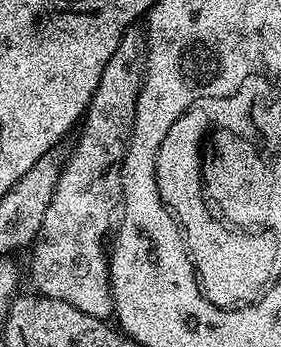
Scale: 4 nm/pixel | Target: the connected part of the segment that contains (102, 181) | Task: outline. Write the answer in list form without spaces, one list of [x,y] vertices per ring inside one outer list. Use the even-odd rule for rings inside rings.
[[[132,25],[121,37],[113,57],[109,57],[101,81],[97,81],[97,89],[78,128],[79,136],[78,131],[74,136],[75,148],[70,148],[67,162],[59,172],[49,209],[45,209],[45,221],[41,221],[39,235],[29,251],[31,279],[38,294],[65,301],[65,305],[73,305],[73,309],[102,320],[113,311],[109,255],[105,250],[105,240],[113,227],[111,198],[117,195],[127,142],[135,124],[135,102],[141,93],[146,67],[147,37],[142,26]]]

